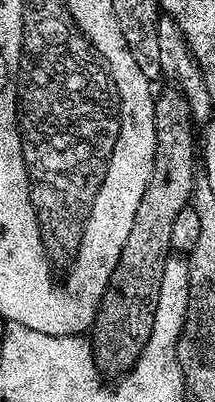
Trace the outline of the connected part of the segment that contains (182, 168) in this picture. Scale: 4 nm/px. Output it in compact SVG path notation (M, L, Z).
M167 85L163 92L155 95L153 129L155 130L155 160L149 177L149 185L145 193L141 193L137 213L133 217L133 229L129 229L125 249L121 249L121 257L117 261L117 269L113 269L113 277L109 277L109 285L101 297L101 305L95 314L95 321L89 328L89 342L91 350L95 352L95 364L107 377L111 377L110 375L118 377L130 371L131 366L141 357L153 333L157 301L161 293L161 277L165 277L165 265L173 255L169 241L173 221L177 213L181 213L181 209L185 209L192 202L197 182L197 176L195 176L197 127L191 118L189 101L185 101L185 97L174 85Z

